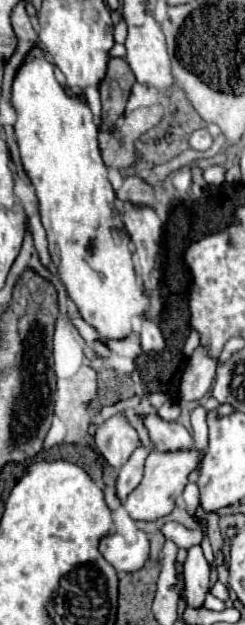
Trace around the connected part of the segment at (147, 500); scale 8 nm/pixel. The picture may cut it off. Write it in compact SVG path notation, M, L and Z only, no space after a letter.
M194 449L174 451L174 453L152 451L146 459L144 477L142 477L140 485L122 501L122 507L128 511L128 515L134 521L156 521L156 519L168 515L174 509L176 497L184 491L184 487L188 483L188 473L194 471L200 457L202 457L202 453L198 453Z

